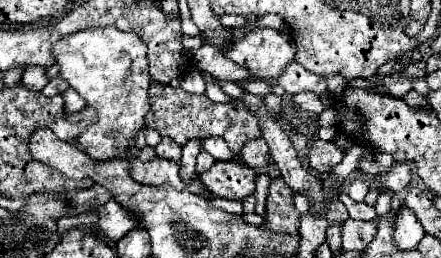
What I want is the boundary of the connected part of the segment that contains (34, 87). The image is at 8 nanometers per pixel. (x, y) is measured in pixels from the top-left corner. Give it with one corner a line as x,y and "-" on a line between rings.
33,67
33,69
25,69
23,77
21,77
21,85
31,89
31,91
41,91
47,85
47,77
45,77
45,69
43,67

